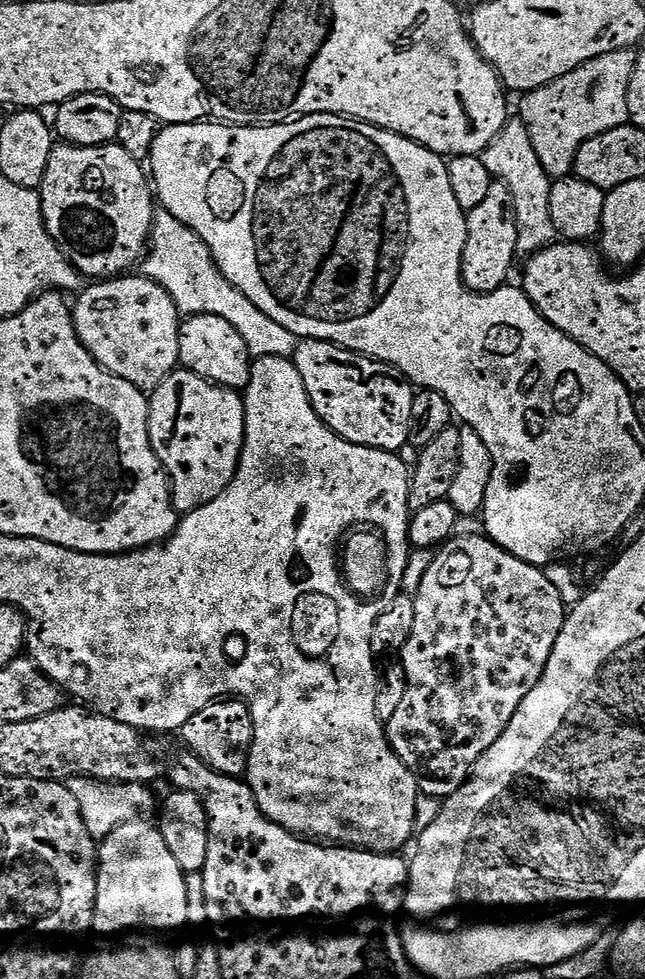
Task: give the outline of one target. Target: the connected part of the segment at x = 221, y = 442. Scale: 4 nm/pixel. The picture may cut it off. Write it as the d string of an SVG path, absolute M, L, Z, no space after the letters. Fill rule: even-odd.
M187 370L171 372L148 401L148 433L154 454L158 454L160 465L168 473L172 485L172 506L177 513L187 514L214 502L218 494L230 486L240 465L244 449L244 398L237 389L221 388L206 378Z

